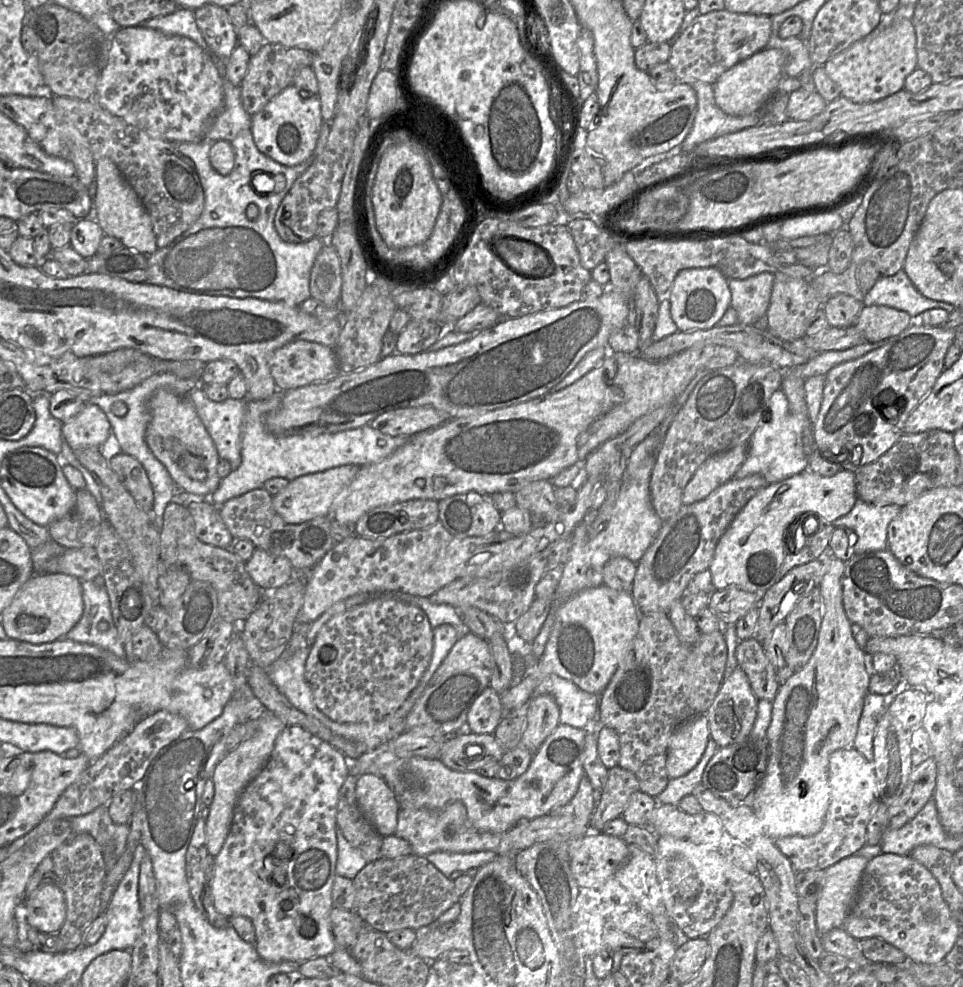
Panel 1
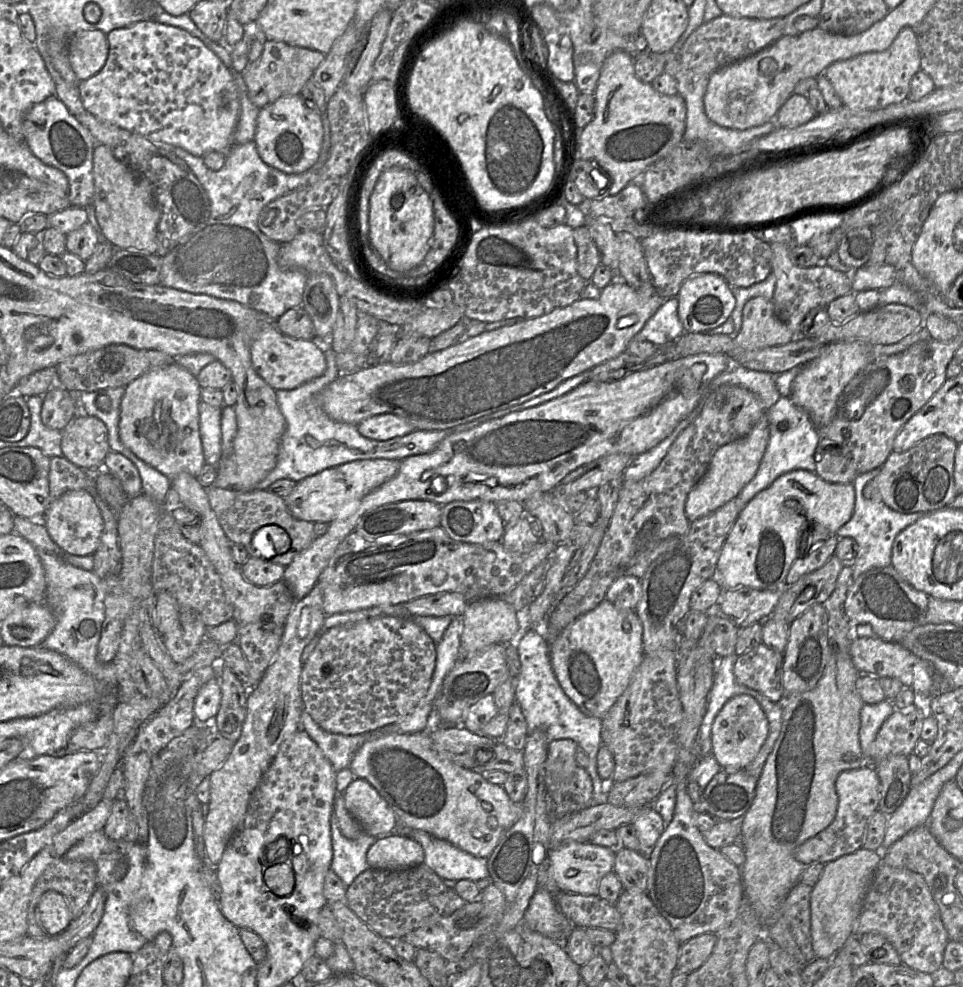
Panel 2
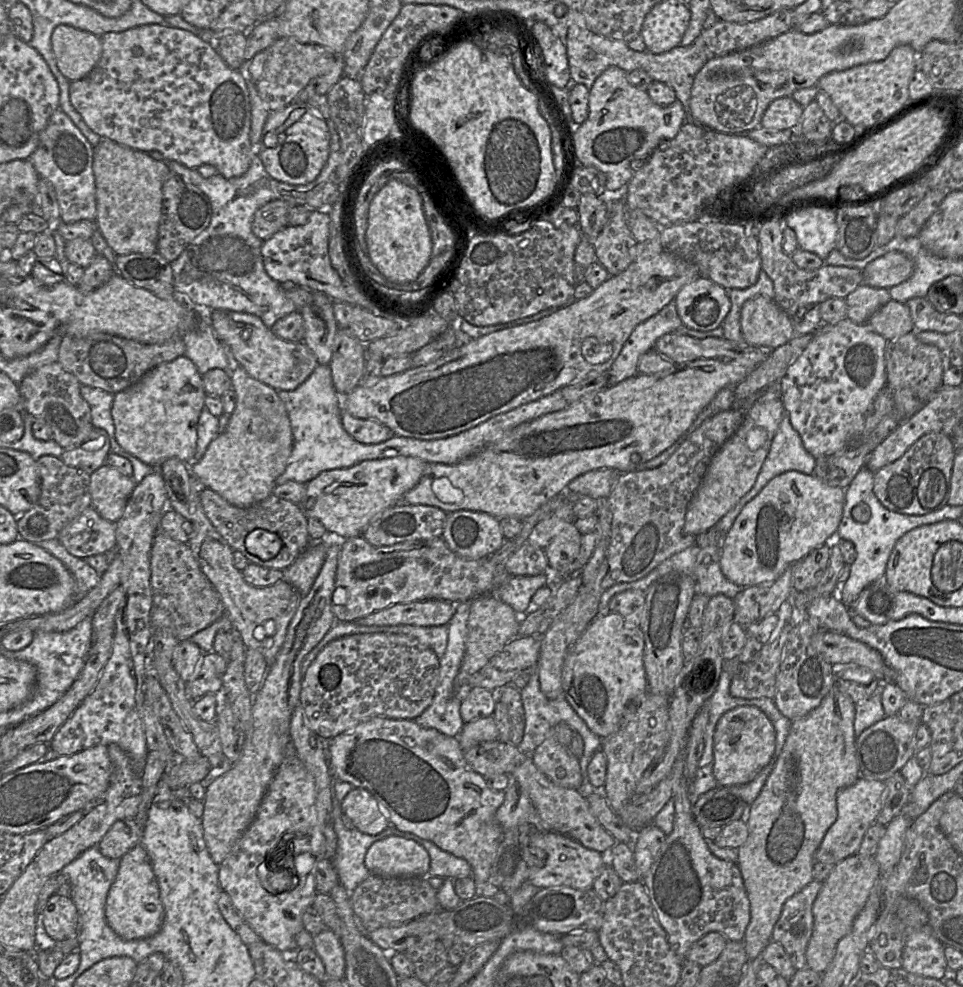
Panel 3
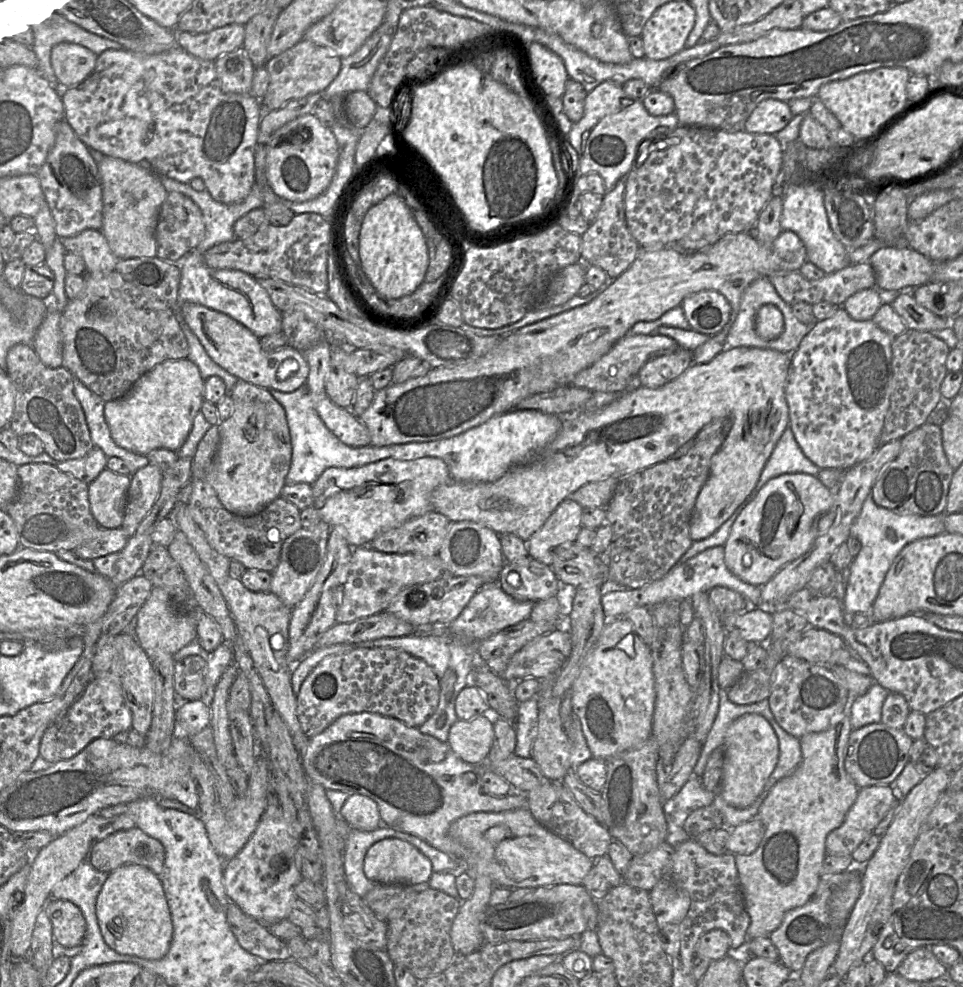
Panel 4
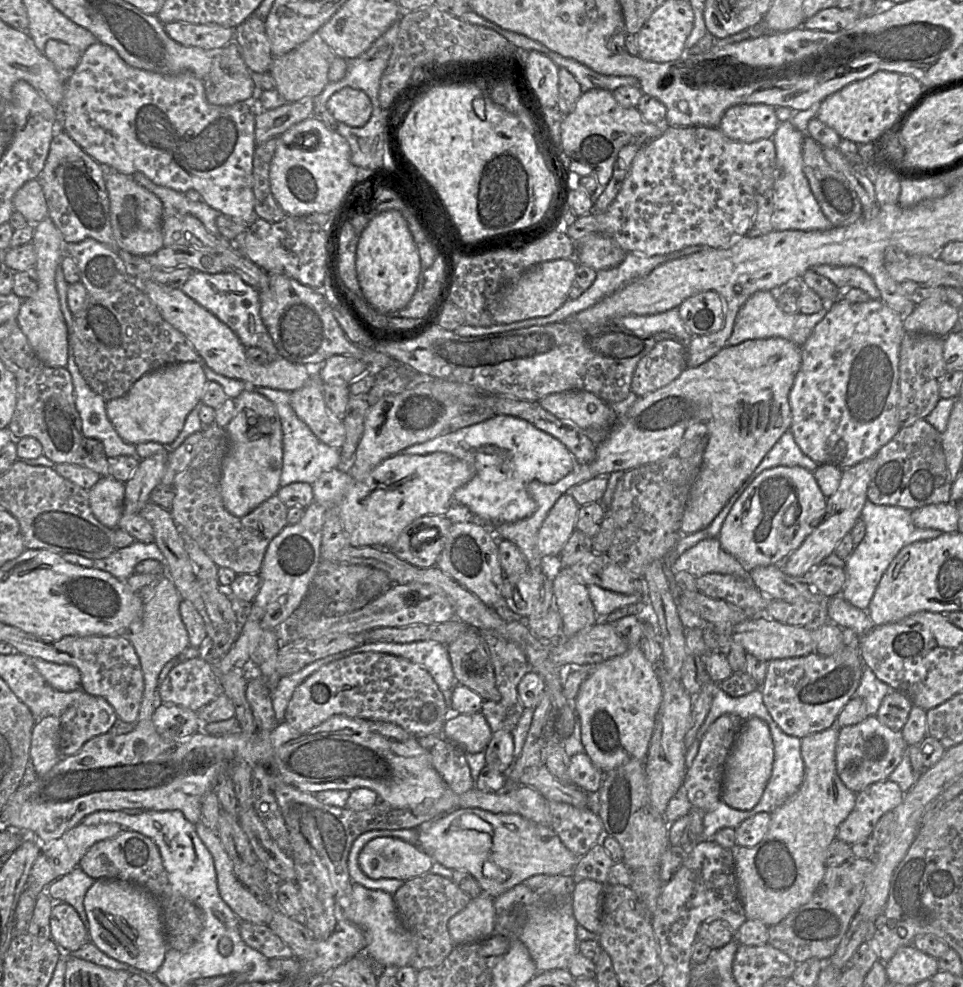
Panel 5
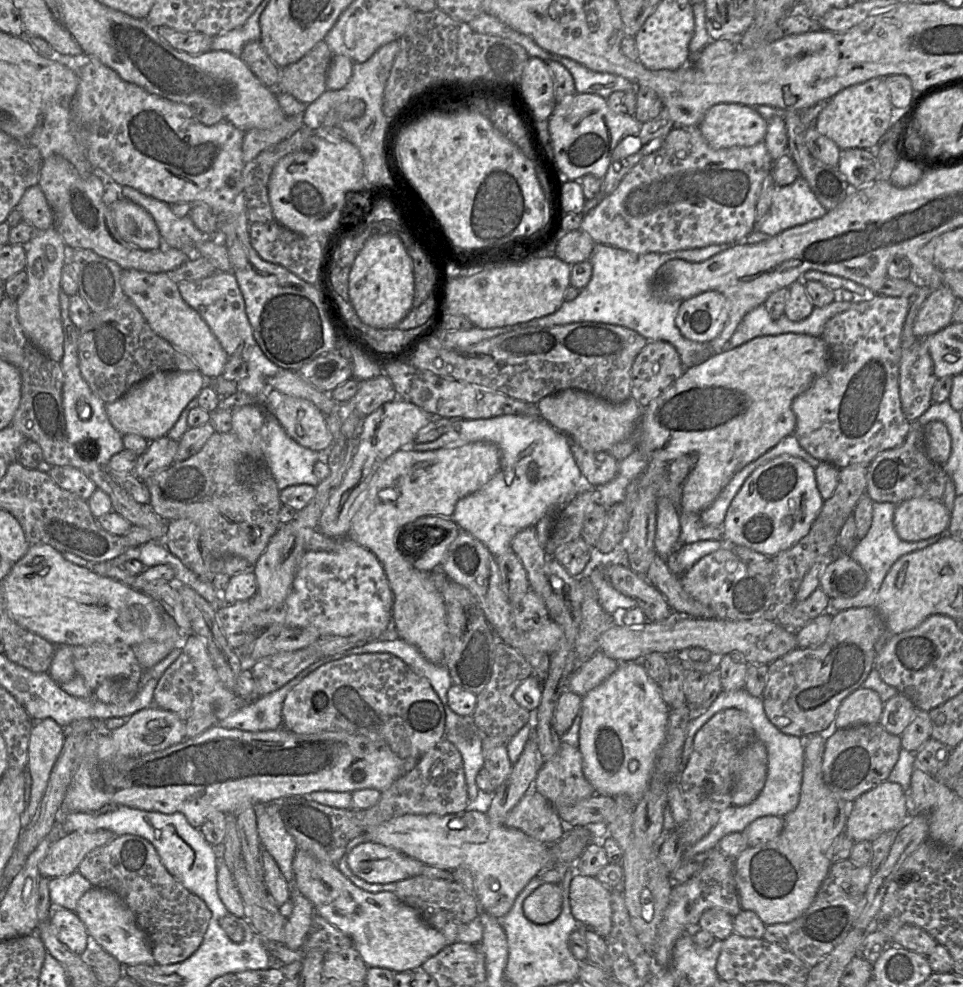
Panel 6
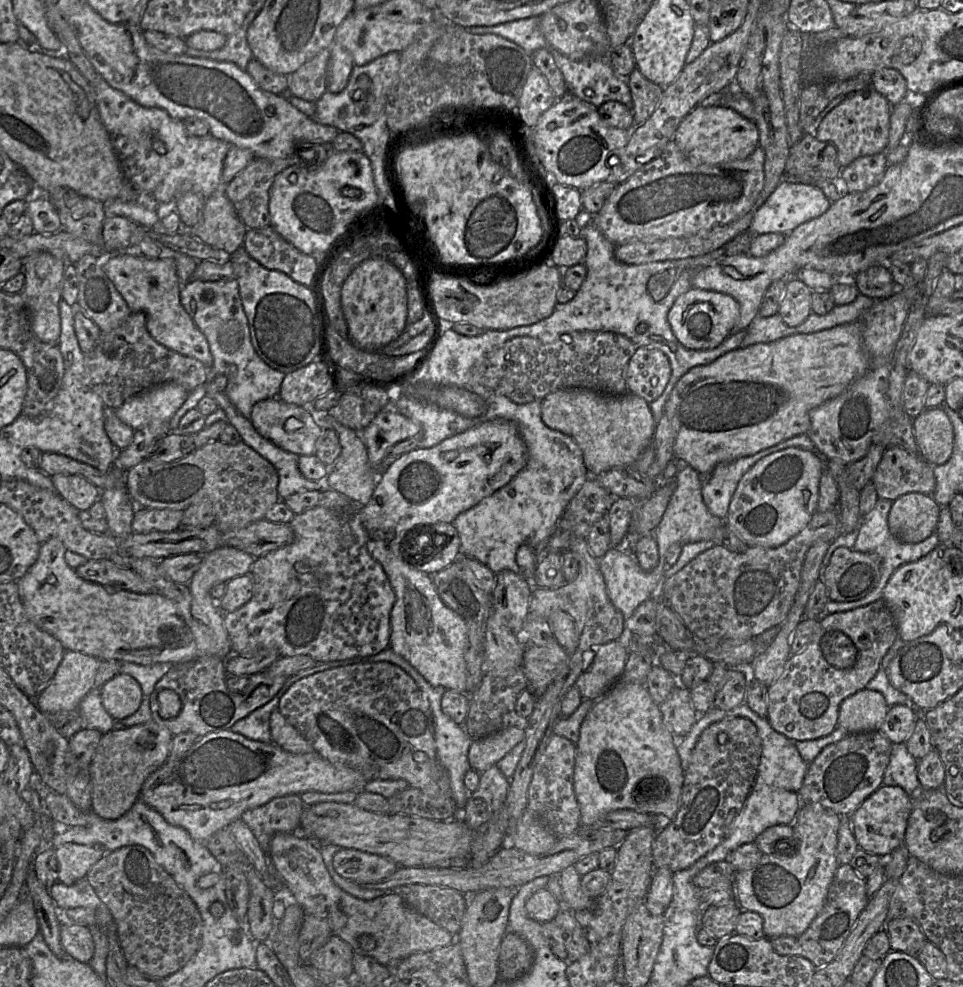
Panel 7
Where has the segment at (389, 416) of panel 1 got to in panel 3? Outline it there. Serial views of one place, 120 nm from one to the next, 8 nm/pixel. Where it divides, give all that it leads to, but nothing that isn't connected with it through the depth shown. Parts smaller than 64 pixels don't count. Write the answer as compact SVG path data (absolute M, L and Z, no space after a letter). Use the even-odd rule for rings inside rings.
M341 398L341 423L345 431L357 442L363 444L378 444L380 442L386 441L394 436L393 431L387 426L381 424L380 422L372 419L358 419L350 415L346 410L342 410L342 398Z

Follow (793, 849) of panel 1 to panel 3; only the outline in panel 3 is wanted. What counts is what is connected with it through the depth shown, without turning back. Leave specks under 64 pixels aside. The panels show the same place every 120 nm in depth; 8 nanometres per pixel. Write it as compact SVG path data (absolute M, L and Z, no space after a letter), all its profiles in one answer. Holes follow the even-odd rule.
M860 777L858 781L840 790L837 794L837 819L827 830L814 859L815 862L837 864L858 853L866 831L873 825L884 804L884 781L869 780Z

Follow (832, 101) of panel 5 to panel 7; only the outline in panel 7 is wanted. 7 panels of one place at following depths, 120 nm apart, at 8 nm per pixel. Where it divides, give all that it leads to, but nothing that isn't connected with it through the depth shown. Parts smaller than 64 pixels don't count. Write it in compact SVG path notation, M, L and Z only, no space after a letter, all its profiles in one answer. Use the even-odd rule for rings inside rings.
M868 88L846 95L846 98L832 109L819 124L813 127L813 133L819 141L831 143L838 152L838 163L844 168L855 159L862 156L874 155L886 151L890 130L890 117L892 105L874 88Z

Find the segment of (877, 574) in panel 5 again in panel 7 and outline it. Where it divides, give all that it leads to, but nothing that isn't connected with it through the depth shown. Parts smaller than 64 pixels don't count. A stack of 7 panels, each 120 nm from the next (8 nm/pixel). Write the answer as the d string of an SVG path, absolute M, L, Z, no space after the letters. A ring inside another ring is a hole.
M878 499L875 507L871 512L862 519L860 525L850 533L840 534L829 546L822 562L823 569L828 565L832 554L839 547L852 548L859 552L876 554L881 560L881 577L875 589L862 599L851 602L839 602L830 600L825 608L824 614L844 612L854 610L870 603L883 599L883 590L893 572L903 564L915 562L926 556L940 542L937 533L932 533L927 539L920 543L902 543L898 541L890 532L888 526L888 514L893 501L888 499Z

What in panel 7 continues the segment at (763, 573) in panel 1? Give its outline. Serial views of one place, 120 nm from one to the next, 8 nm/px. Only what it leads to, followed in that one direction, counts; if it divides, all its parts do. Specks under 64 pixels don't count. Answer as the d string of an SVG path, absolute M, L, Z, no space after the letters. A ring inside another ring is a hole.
M790 447L761 458L740 479L724 522L749 547L778 547L797 535L816 512L824 462L812 452Z

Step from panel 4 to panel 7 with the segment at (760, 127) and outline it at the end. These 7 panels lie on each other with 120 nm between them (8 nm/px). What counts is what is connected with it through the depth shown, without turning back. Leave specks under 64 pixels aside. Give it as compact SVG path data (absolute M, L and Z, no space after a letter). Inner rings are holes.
M697 105L680 122L673 140L680 151L693 162L716 165L742 160L759 145L759 132L754 121L744 118L723 105Z

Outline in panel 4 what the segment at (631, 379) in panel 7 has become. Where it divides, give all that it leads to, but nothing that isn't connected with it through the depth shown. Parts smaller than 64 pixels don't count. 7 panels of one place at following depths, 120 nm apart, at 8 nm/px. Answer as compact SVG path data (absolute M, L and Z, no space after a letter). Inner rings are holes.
M682 347L672 353L653 357L639 370L640 385L646 388L661 387L677 378L692 364L692 351Z

